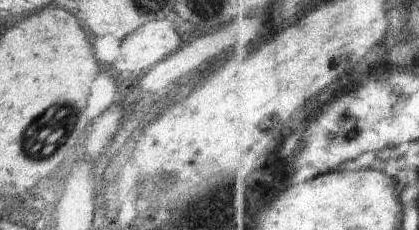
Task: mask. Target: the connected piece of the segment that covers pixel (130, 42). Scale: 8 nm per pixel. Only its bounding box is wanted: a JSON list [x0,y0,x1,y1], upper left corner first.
[113,21,177,72]

